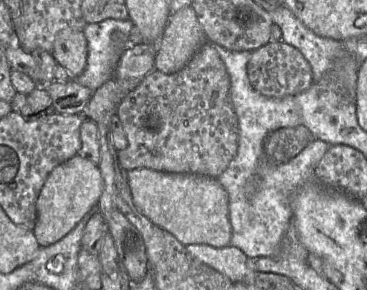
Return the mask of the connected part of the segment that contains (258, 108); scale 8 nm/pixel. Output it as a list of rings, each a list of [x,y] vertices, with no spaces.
[[[217,43],[212,46],[226,68],[230,100],[238,119],[237,153],[225,171],[217,177],[228,194],[232,229],[230,245],[241,249],[251,259],[275,256],[292,222],[289,192],[311,180],[314,167],[330,145],[315,139],[302,152],[287,161],[269,160],[265,154],[269,135],[285,127],[301,125],[301,107],[298,102],[268,97],[253,89],[247,75],[247,63],[252,51],[233,51]]]

